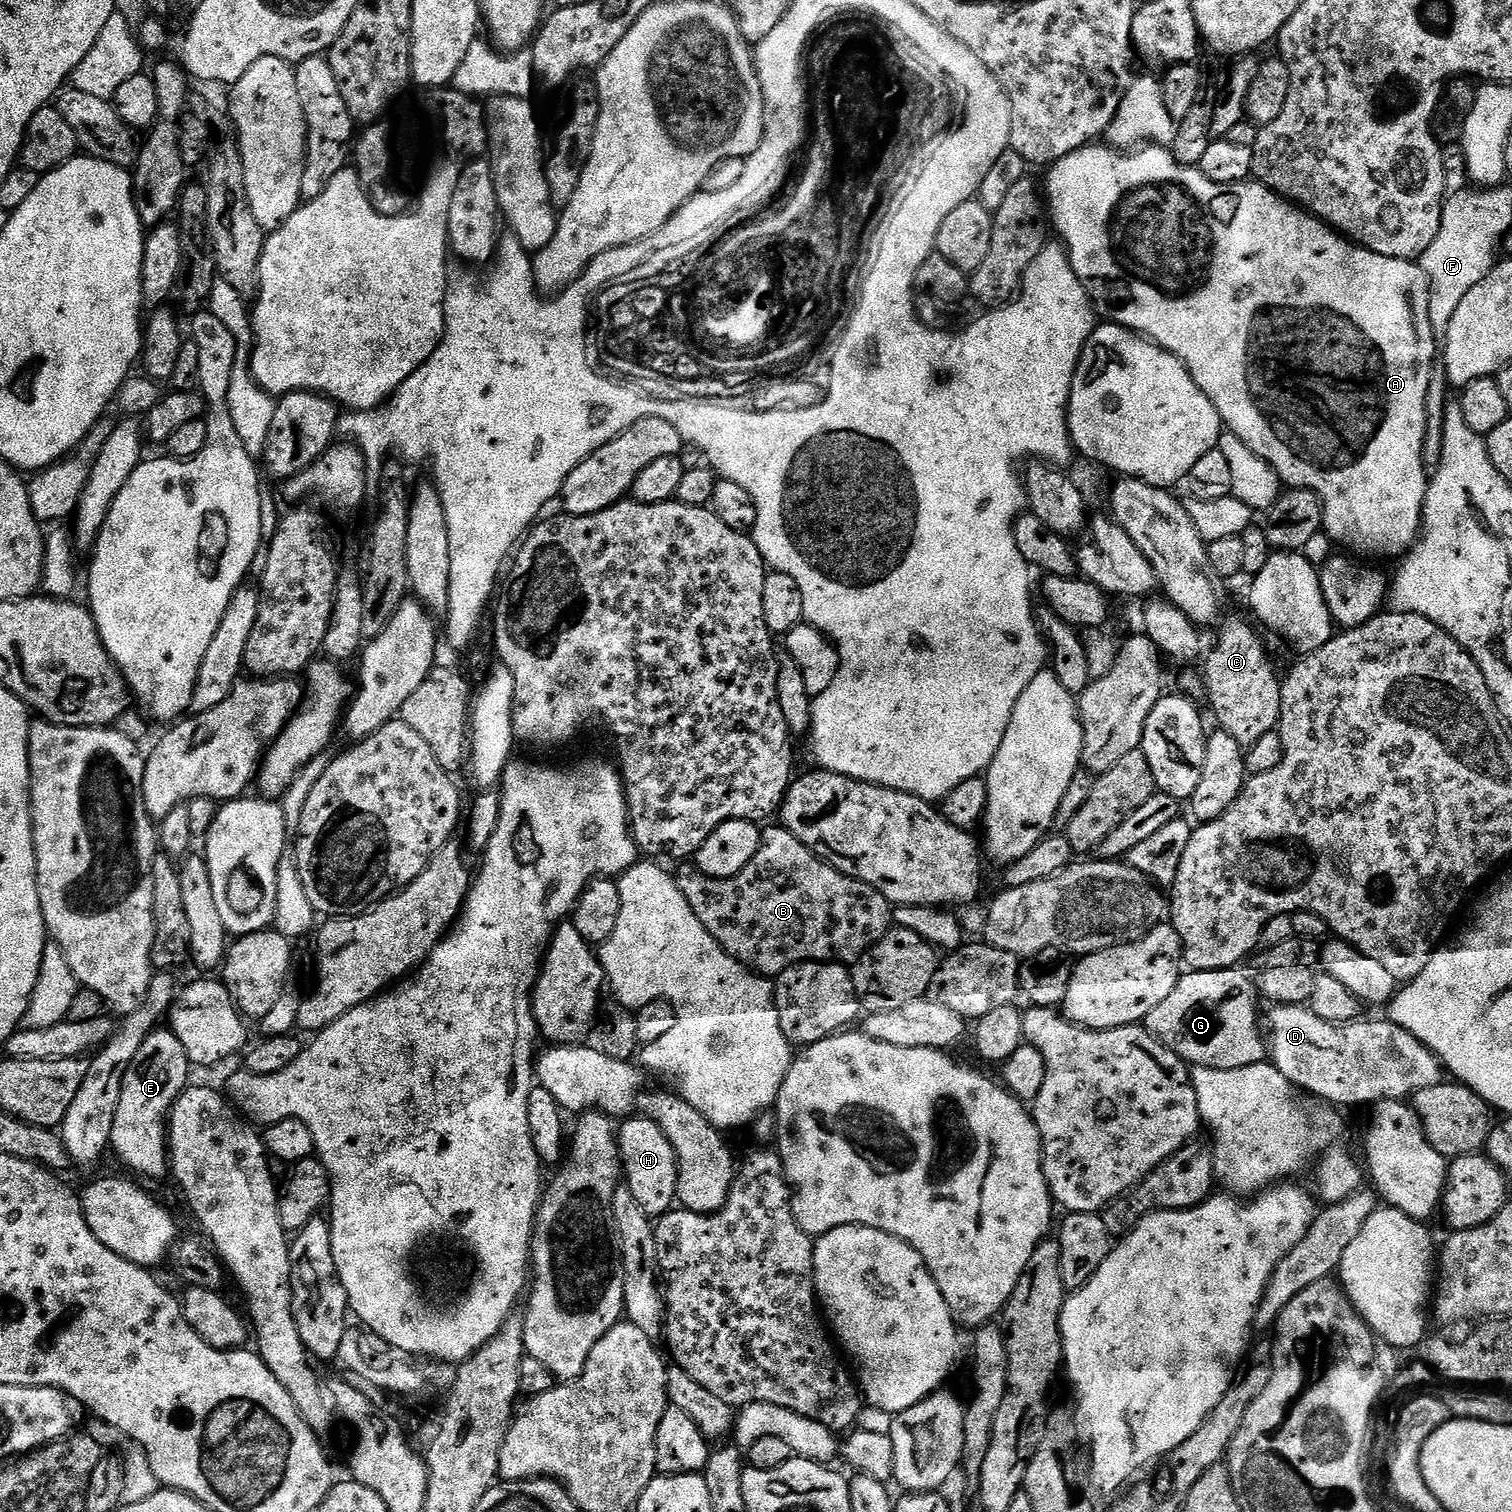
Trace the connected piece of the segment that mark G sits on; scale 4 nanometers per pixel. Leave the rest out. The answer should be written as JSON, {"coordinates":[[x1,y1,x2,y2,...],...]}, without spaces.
{"coordinates":[[1239,967,1219,968,1209,972,1185,971,1170,994,1142,1021,1143,1027,1157,1040,1166,1045,1178,1058,1189,1066,1214,1070,1242,1070,1242,1066,1265,1063,1266,1036,1262,1031,1262,1016,1256,1013,1257,997,1254,984,1240,973]]}

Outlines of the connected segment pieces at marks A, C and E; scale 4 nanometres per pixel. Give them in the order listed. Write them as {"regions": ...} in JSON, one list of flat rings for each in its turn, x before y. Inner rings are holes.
{"regions":[[[1089,146,1079,148,1077,152,1066,154,1064,158,1057,161,1047,169,1048,181,1042,184,1042,192,1046,197,1046,212,1050,217,1051,227,1056,227,1056,232,1060,235,1059,243,1066,249,1068,262,1074,274,1079,278,1082,286,1087,292,1089,301,1097,317,1105,321,1120,324,1123,328,1131,328,1133,332,1149,339,1157,344,1159,348,1165,348,1170,354,1174,354,1186,366,1186,370,1194,378,1194,382,1210,398,1210,402,1218,410,1223,427,1229,432,1233,432,1258,458,1262,458,1279,474,1281,481,1288,488,1309,488,1314,495,1320,499,1320,505,1324,508,1324,527,1329,541,1341,544,1349,553,1361,552,1364,556,1397,556,1403,557,1416,543,1422,531,1422,517,1424,515,1424,499,1428,493,1429,473,1423,464,1423,440,1424,431,1427,426,1427,416,1424,406,1427,396,1429,382,1432,380,1434,369,1434,339,1435,333,1430,326,1430,314,1428,313,1428,287,1424,279,1424,272,1419,263,1411,260,1399,260,1398,258,1386,258,1382,254,1374,254,1369,248,1362,248,1352,243,1351,240,1340,235,1339,232,1328,227,1314,216,1309,216,1303,208,1298,208,1294,204,1289,204,1287,200,1277,196,1268,187,1259,182,1243,182,1238,184,1218,184,1208,180,1200,172,1199,167,1188,167,1179,165,1169,149,1164,146,1140,146,1135,150,1117,150,1111,146,1096,148,1100,146]],[[1232,616,1225,617,1219,625,1217,644,1210,652,1205,653,1202,660,1204,664,1204,680,1202,676,1202,688,1205,688,1210,708,1218,722,1217,727,1228,734,1238,744,1247,750,1264,734,1275,731,1279,725,1281,710,1281,681,1275,676,1266,654,1253,630,1242,619]],[[155,1030,147,1036,122,1078,121,1096,114,1114,110,1148,132,1172,156,1180,168,1176,168,1133,166,1121,174,1102,189,1087,188,1055,168,1030]]]}

